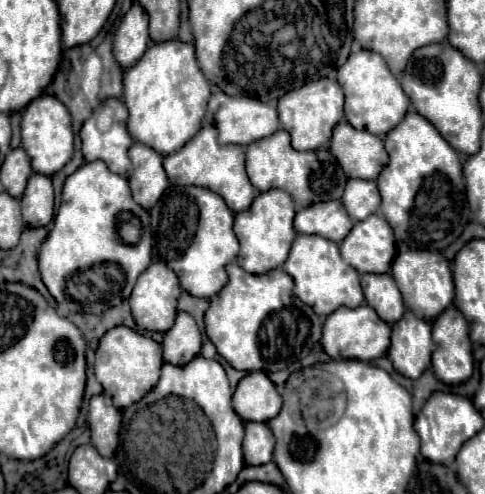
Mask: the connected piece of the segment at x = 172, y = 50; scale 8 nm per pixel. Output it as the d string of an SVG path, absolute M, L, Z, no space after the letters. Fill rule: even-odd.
M165 40L165 42L151 42L145 54L129 68L123 76L123 102L129 110L127 130L135 142L141 142L159 154L171 154L179 150L193 134L199 132L201 120L207 110L207 102L211 96L211 86L201 68L197 66L197 58L193 60L195 46L185 44L181 40Z

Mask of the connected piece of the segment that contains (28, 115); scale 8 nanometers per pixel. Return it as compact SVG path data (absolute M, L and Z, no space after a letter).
M43 94L29 102L23 110L21 118L21 144L31 158L31 166L39 174L53 176L61 170L73 156L73 128L71 128L71 114L55 96Z

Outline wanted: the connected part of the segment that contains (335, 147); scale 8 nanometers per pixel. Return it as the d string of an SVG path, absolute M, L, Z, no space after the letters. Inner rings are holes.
M347 120L335 126L329 150L349 178L377 180L381 166L389 160L379 136L355 130Z

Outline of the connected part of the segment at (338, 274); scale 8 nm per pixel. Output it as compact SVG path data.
M297 234L291 252L283 264L283 270L293 278L293 292L297 294L297 298L311 306L319 316L329 316L333 310L341 306L357 308L365 302L357 270L353 270L349 264L341 260L337 244L327 238L315 234Z

